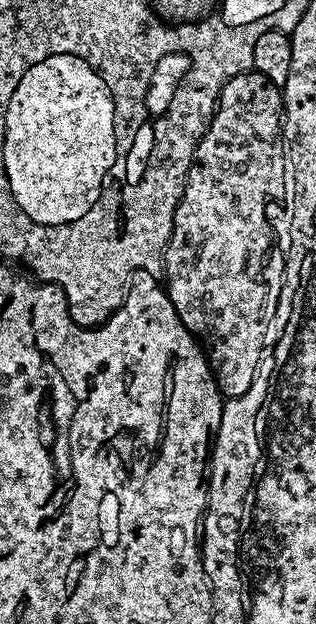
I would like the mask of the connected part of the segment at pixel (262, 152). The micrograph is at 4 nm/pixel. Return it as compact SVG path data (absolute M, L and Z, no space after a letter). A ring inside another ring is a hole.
M254 70L250 72L237 73L237 75L232 80L230 80L230 82L225 85L225 87L223 87L223 93L220 94L217 101L215 117L211 120L211 127L208 128L205 135L202 136L199 140L199 145L197 146L197 150L195 151L195 158L191 161L191 169L189 170L189 174L187 175L187 185L185 186L185 190L183 191L182 198L180 198L179 200L177 210L175 211L175 225L173 226L173 230L171 231L171 240L169 243L167 243L167 251L163 254L165 277L167 276L167 280L165 279L165 289L167 291L167 297L172 300L173 306L177 310L177 314L181 318L181 322L183 323L183 325L185 325L186 328L191 331L192 335L195 336L199 344L202 345L202 349L206 353L207 362L211 365L211 373L215 375L215 384L217 387L219 387L219 391L223 393L224 397L227 398L245 394L249 390L249 386L253 386L255 376L259 372L259 365L263 359L263 349L269 340L269 335L267 336L267 332L270 333L272 331L271 323L273 322L273 318L277 314L277 302L281 298L281 286L283 285L283 272L285 271L285 269L287 269L285 248L282 243L279 245L279 240L286 241L288 239L291 230L291 221L289 219L289 164L288 161L285 159L284 145L281 143L282 130L283 94L280 85L269 82L269 78L265 78L265 74L261 74L260 72Z

